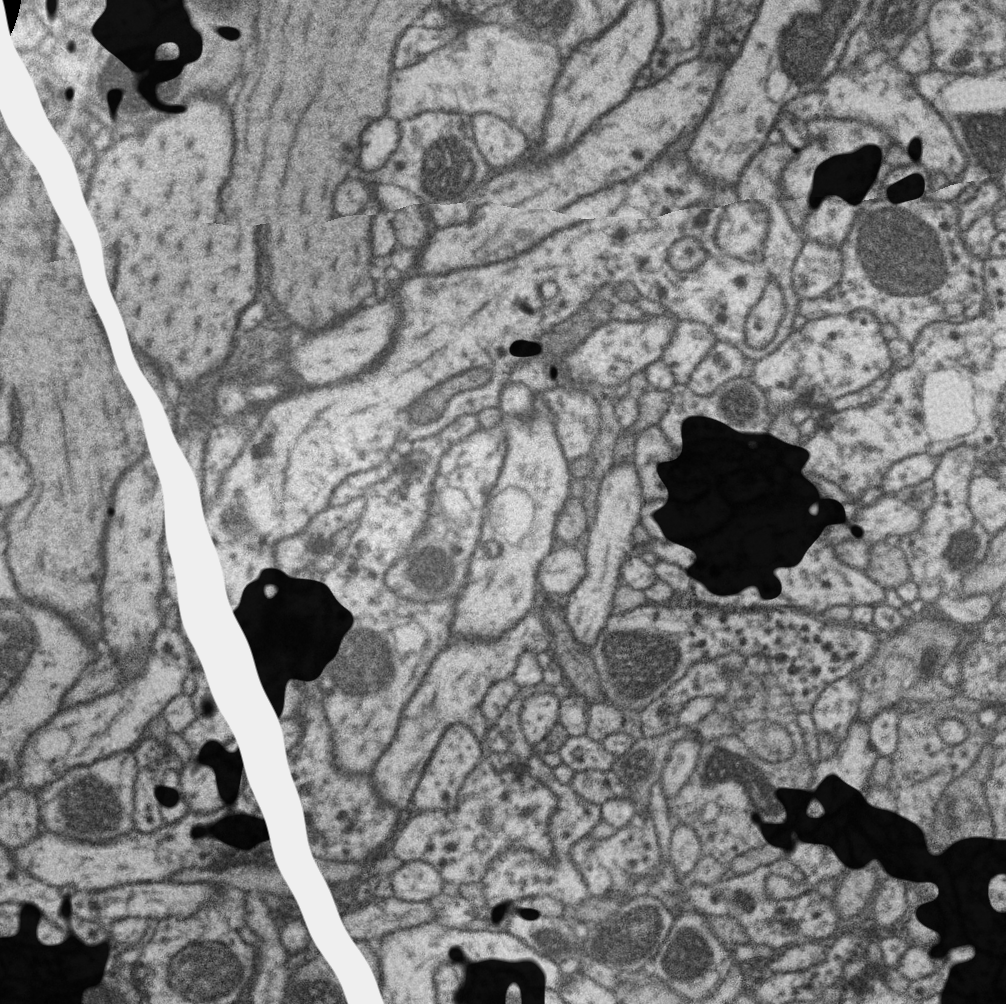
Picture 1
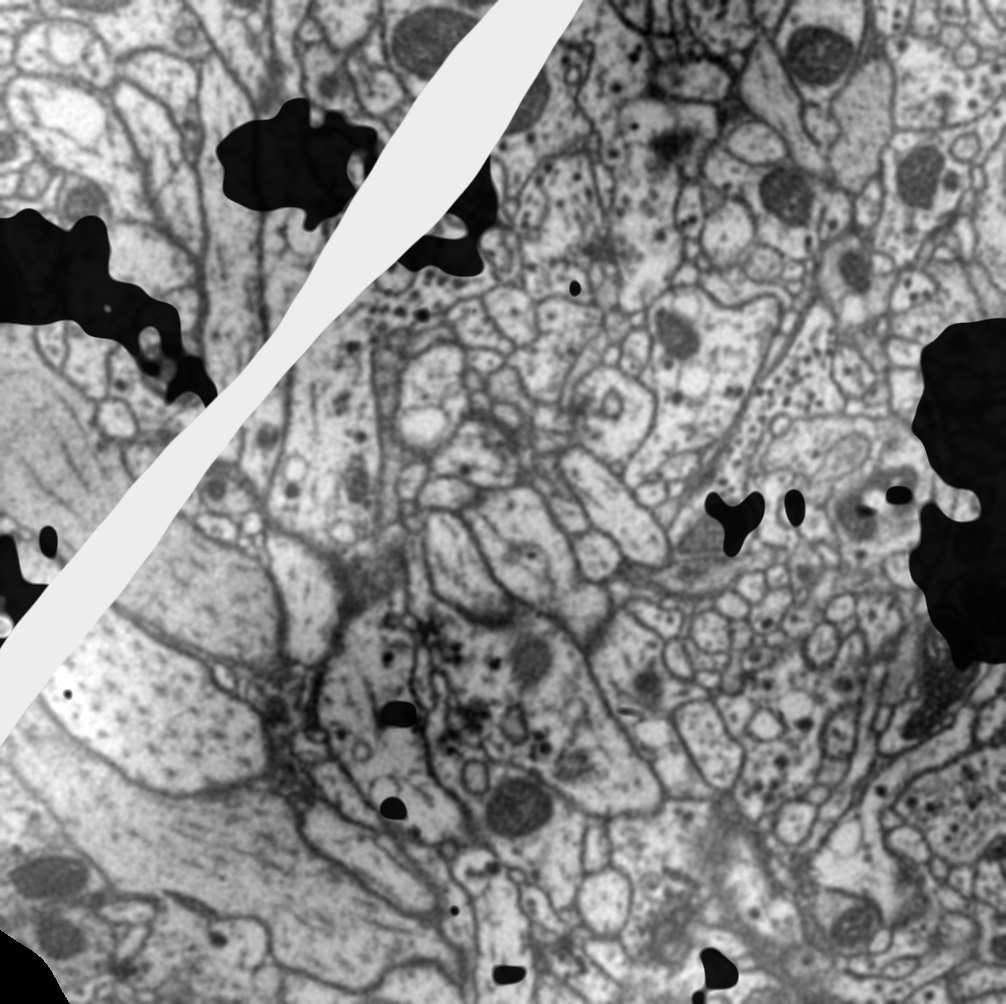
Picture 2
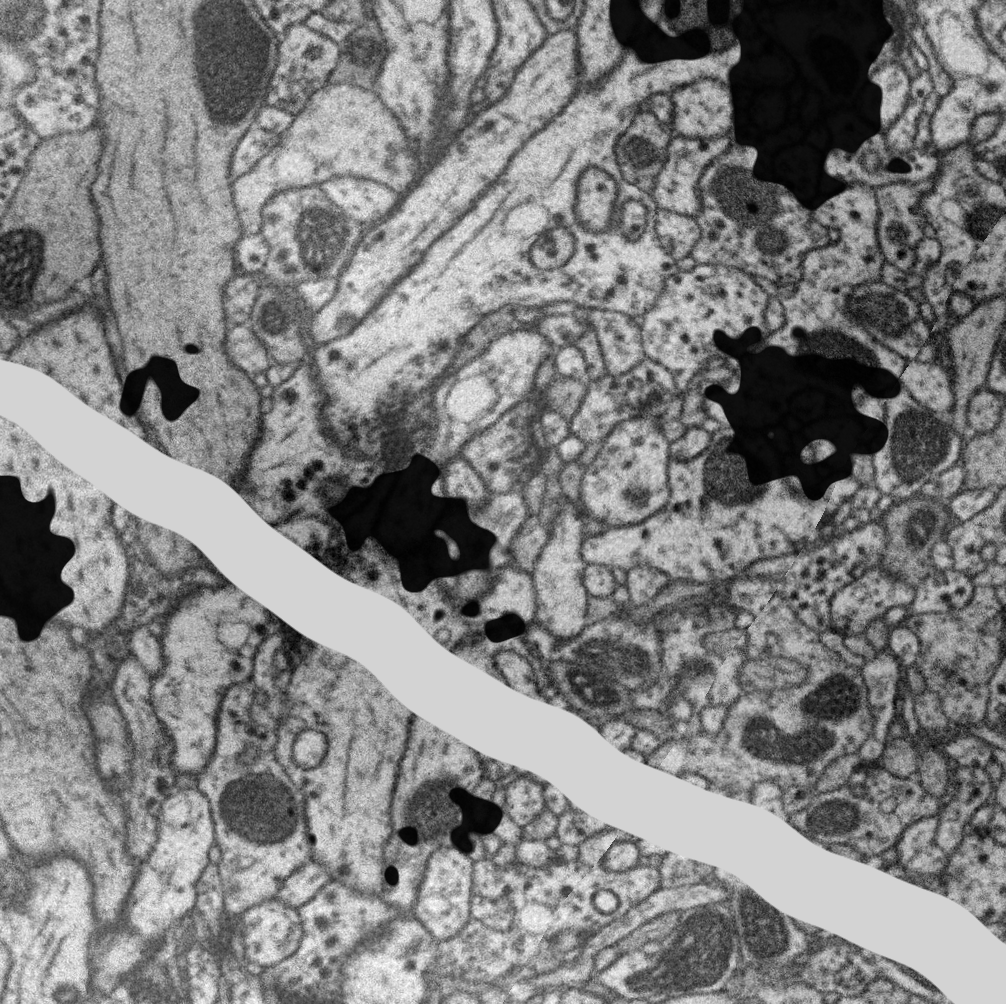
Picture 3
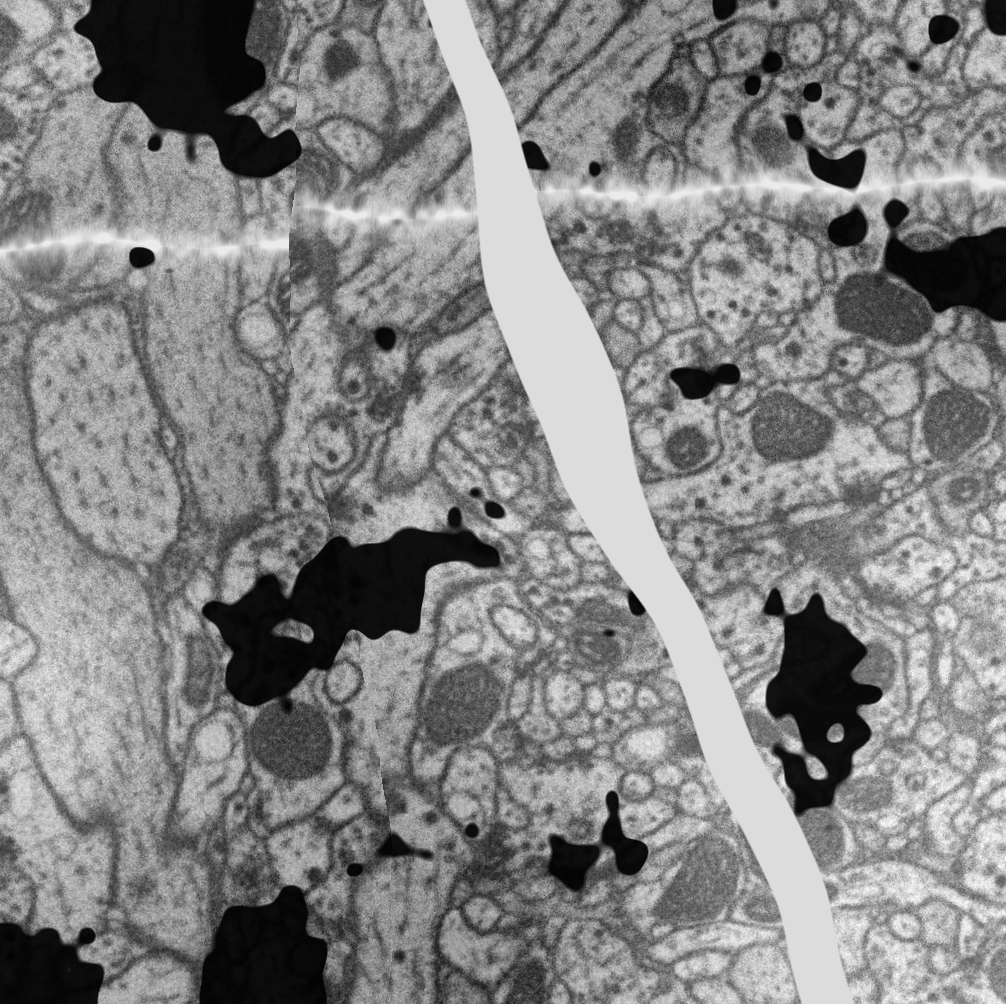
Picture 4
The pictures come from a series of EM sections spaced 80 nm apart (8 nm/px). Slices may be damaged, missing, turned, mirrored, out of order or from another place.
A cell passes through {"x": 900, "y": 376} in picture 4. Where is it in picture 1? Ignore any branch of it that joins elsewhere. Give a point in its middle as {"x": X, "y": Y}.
{"x": 890, "y": 516}

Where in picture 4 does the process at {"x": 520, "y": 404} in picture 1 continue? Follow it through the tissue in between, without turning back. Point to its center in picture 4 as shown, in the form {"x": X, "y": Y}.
{"x": 466, "y": 479}

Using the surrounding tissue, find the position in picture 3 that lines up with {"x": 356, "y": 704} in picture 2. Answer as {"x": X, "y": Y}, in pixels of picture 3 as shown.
{"x": 203, "y": 623}

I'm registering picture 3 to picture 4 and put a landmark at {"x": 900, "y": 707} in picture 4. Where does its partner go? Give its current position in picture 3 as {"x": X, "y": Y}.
{"x": 867, "y": 733}

